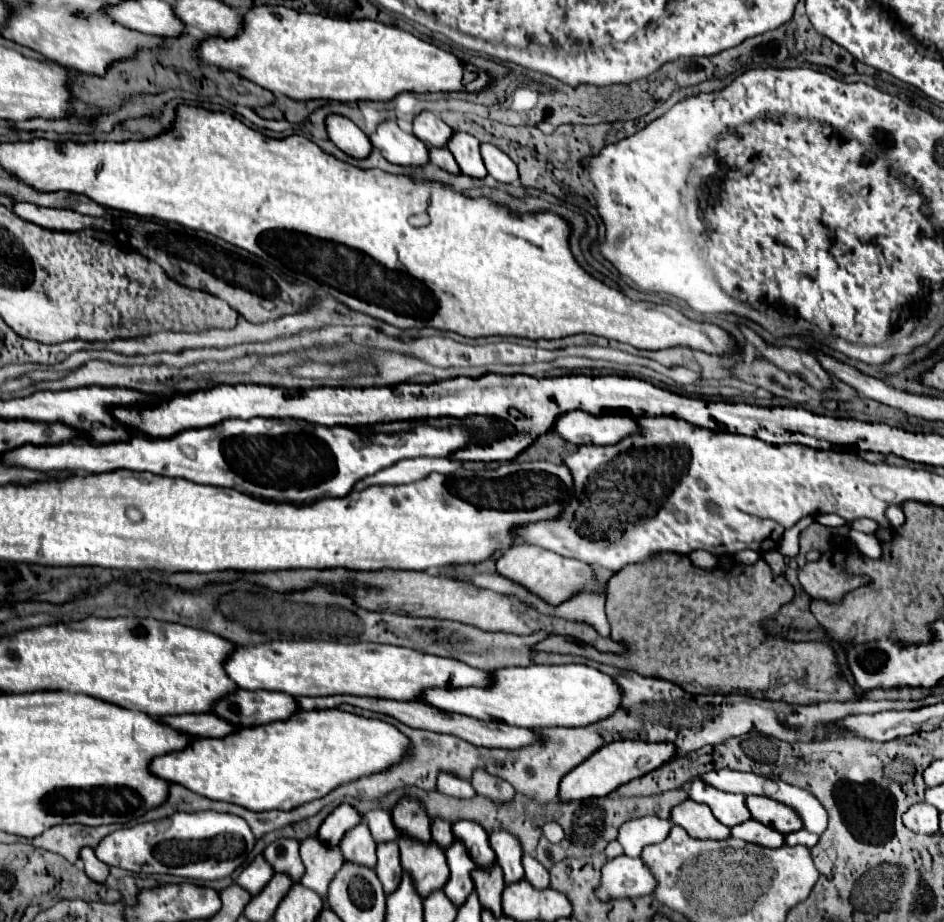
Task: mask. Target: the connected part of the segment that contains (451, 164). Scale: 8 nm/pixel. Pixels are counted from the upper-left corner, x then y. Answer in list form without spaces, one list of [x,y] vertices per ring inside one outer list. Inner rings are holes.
[[[431,148],[429,156],[431,156],[431,162],[435,166],[439,166],[439,168],[451,172],[451,174],[459,174],[461,172],[457,162],[455,162],[455,158],[453,158],[453,154],[447,148]]]

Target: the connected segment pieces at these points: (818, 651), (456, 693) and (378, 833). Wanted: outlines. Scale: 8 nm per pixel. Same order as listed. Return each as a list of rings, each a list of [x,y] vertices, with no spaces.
[[[661,554],[647,562],[633,564],[617,572],[607,582],[607,614],[621,614],[621,626],[613,626],[611,638],[615,642],[623,642],[627,648],[623,654],[599,652],[589,644],[581,644],[573,638],[563,636],[547,636],[543,642],[535,644],[533,650],[555,652],[555,654],[573,654],[583,656],[601,664],[609,664],[621,670],[633,670],[641,676],[653,676],[669,680],[685,692],[691,694],[755,694],[757,698],[781,700],[789,704],[813,704],[823,700],[853,700],[855,694],[847,682],[837,682],[829,688],[829,680],[837,674],[835,652],[825,642],[787,642],[781,638],[767,638],[761,630],[761,620],[773,616],[779,606],[791,601],[795,596],[793,587],[784,576],[775,577],[763,557],[755,564],[733,562],[727,566],[715,566],[711,570],[703,570],[691,564],[687,556],[679,554]]]
[[[585,664],[527,666],[491,672],[491,684],[485,688],[427,688],[421,702],[445,712],[457,712],[477,720],[501,720],[519,728],[589,726],[619,708],[621,690],[607,674]]]
[[[375,808],[365,814],[365,820],[369,824],[369,830],[375,838],[375,842],[391,842],[397,840],[397,828],[393,828],[391,810]]]

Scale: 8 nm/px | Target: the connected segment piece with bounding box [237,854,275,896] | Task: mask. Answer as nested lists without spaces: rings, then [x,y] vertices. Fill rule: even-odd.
[[[259,854],[243,872],[241,872],[241,876],[237,878],[237,884],[241,886],[241,888],[245,888],[249,894],[259,894],[265,886],[267,886],[267,882],[273,878],[273,874],[275,874],[275,870],[273,870],[273,866]]]

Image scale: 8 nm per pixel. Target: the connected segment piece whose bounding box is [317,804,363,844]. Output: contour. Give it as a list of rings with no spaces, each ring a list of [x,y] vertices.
[[[341,804],[323,820],[317,836],[325,842],[339,844],[341,838],[345,836],[345,832],[351,830],[353,826],[357,826],[361,820],[363,820],[363,816],[351,804]]]

